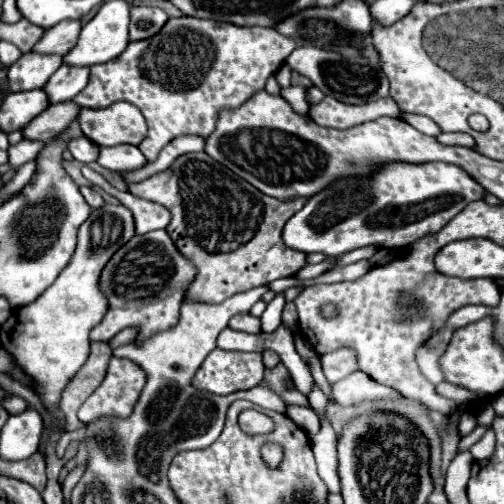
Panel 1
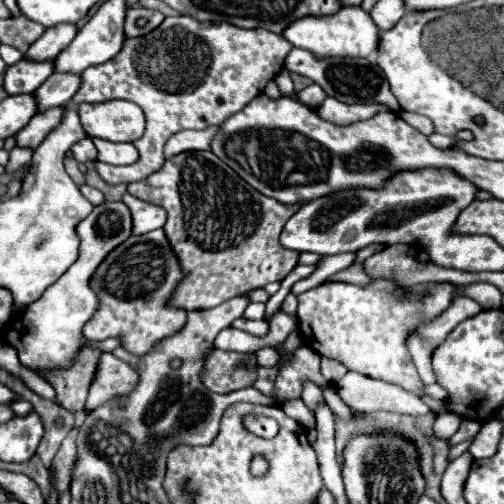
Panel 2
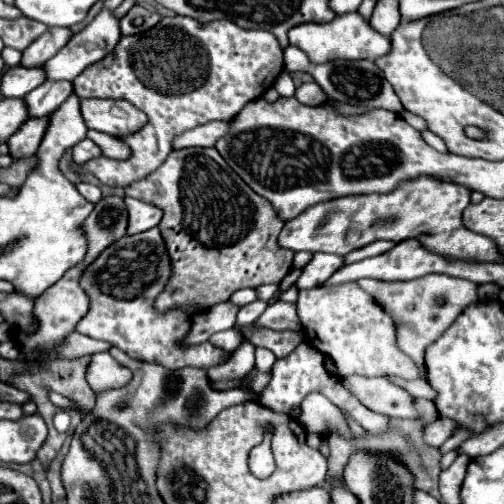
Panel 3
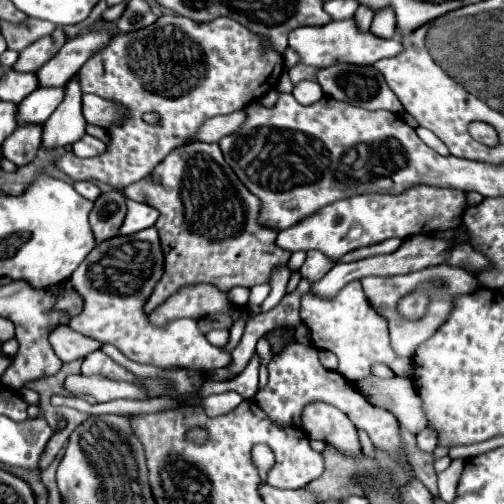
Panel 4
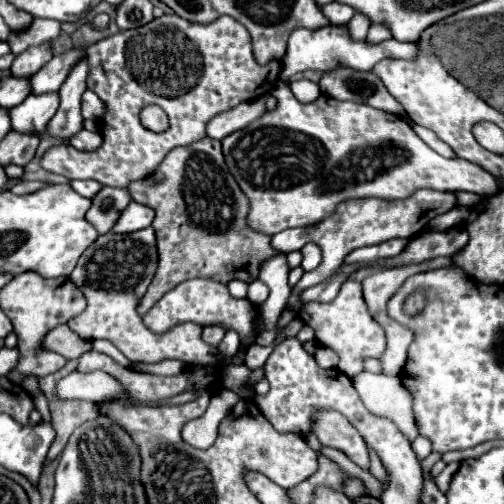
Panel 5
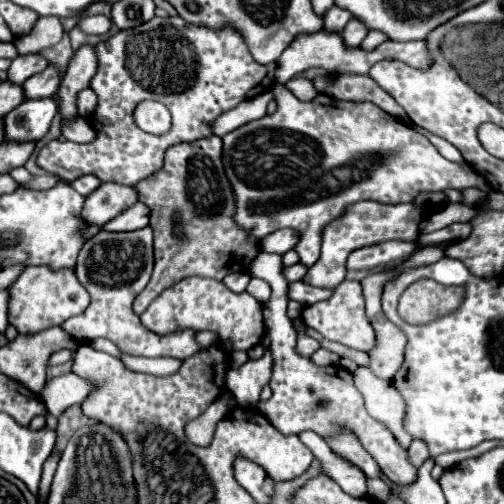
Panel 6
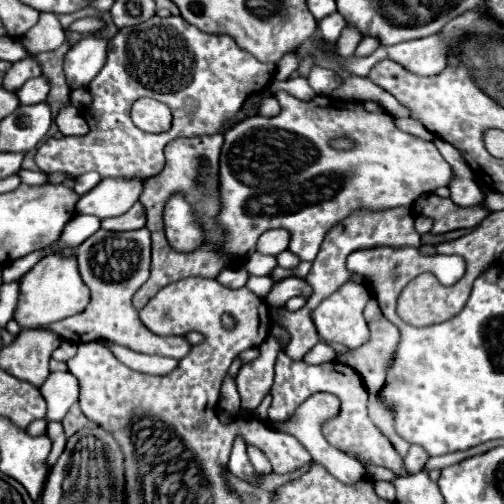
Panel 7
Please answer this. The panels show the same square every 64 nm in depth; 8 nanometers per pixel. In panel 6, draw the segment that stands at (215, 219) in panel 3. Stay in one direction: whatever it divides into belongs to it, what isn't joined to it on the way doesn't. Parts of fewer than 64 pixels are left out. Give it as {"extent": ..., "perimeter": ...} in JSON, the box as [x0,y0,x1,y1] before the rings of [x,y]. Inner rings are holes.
{"extent":[134,136,260,314],"perimeter":[[[218,136],[168,148],[160,172],[140,180],[134,190],[138,192],[138,200],[152,210],[150,228],[154,230],[156,256],[154,274],[134,300],[136,314],[142,314],[160,292],[188,276],[222,280],[232,272],[250,274],[252,258],[260,254],[260,240],[252,240],[252,236],[234,222],[236,198],[222,166],[222,140]],[[176,228],[182,230],[184,238],[178,238]],[[234,260],[240,264],[232,264]]]}

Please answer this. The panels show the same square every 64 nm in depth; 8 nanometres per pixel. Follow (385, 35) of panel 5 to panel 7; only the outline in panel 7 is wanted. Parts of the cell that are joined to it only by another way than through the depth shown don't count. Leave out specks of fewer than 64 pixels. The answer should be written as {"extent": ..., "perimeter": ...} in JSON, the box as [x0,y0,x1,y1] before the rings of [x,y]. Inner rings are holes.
{"extent":[356,36,380,56],"perimeter":[[[366,36],[366,38],[362,38],[362,42],[358,44],[358,48],[356,48],[356,56],[368,56],[370,52],[374,52],[376,48],[380,46],[380,40],[376,40],[374,36]]]}

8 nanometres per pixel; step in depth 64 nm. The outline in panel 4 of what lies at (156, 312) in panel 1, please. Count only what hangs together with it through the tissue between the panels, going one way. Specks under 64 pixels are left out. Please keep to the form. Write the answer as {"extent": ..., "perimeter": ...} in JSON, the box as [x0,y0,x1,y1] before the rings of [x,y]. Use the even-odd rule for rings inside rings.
{"extent":[70,228,232,372],"perimeter":[[[148,228],[132,236],[116,236],[98,244],[72,274],[74,288],[84,296],[84,310],[80,316],[70,320],[70,326],[88,338],[114,344],[124,356],[140,364],[192,368],[202,372],[228,366],[232,360],[230,354],[212,346],[198,330],[196,320],[180,318],[160,328],[148,320],[148,314],[142,308],[162,274],[164,254],[156,228]]]}

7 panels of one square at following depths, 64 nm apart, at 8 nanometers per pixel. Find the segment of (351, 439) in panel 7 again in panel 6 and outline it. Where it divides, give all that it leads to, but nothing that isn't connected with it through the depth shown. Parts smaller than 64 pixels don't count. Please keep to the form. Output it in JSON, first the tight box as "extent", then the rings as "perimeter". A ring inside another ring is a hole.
{"extent":[252,252,418,488],"perimeter":[[[262,252],[252,262],[252,276],[266,280],[272,288],[272,296],[264,304],[264,320],[266,320],[264,326],[266,326],[266,334],[272,340],[272,344],[270,344],[270,350],[272,350],[272,378],[270,378],[272,396],[266,402],[258,402],[258,410],[282,434],[300,434],[304,430],[314,430],[320,436],[332,436],[342,428],[352,430],[394,486],[402,488],[402,486],[416,482],[418,468],[408,460],[406,448],[400,448],[400,442],[396,442],[392,432],[388,432],[388,428],[384,428],[384,424],[380,424],[368,416],[368,412],[364,408],[362,394],[354,386],[352,374],[344,368],[344,374],[340,376],[340,370],[336,366],[316,366],[310,358],[300,356],[296,352],[296,331],[287,316],[288,280],[284,278],[282,270],[284,270],[282,254]],[[316,400],[328,400],[328,404],[324,404],[324,408],[318,410]]]}

